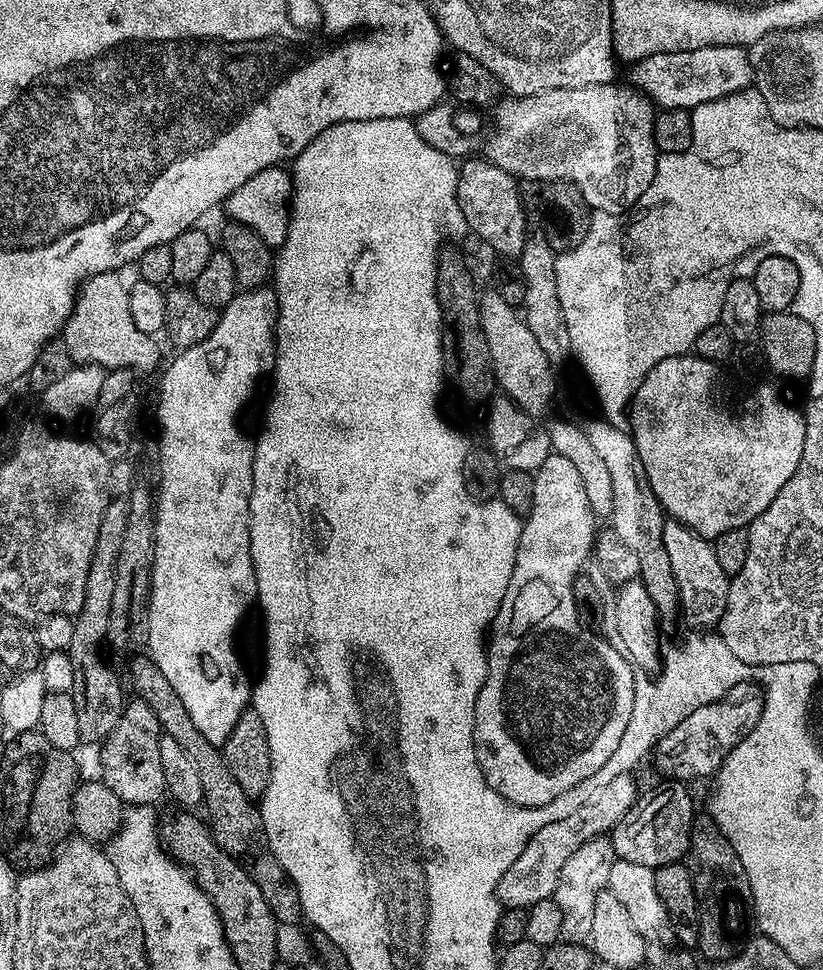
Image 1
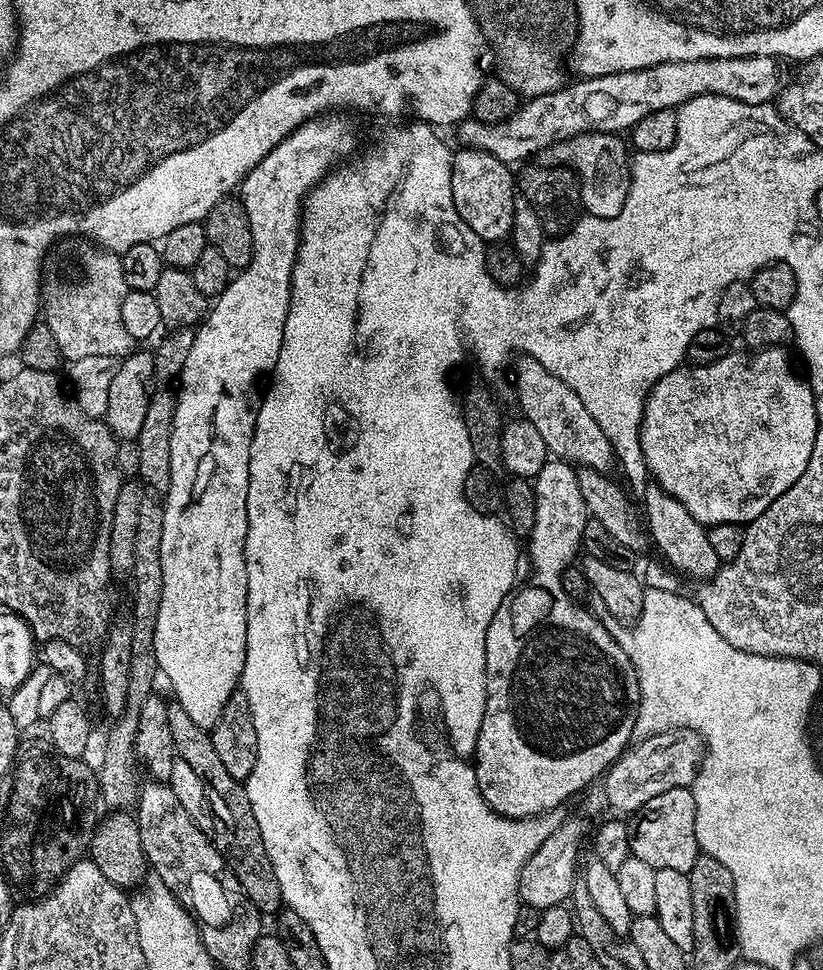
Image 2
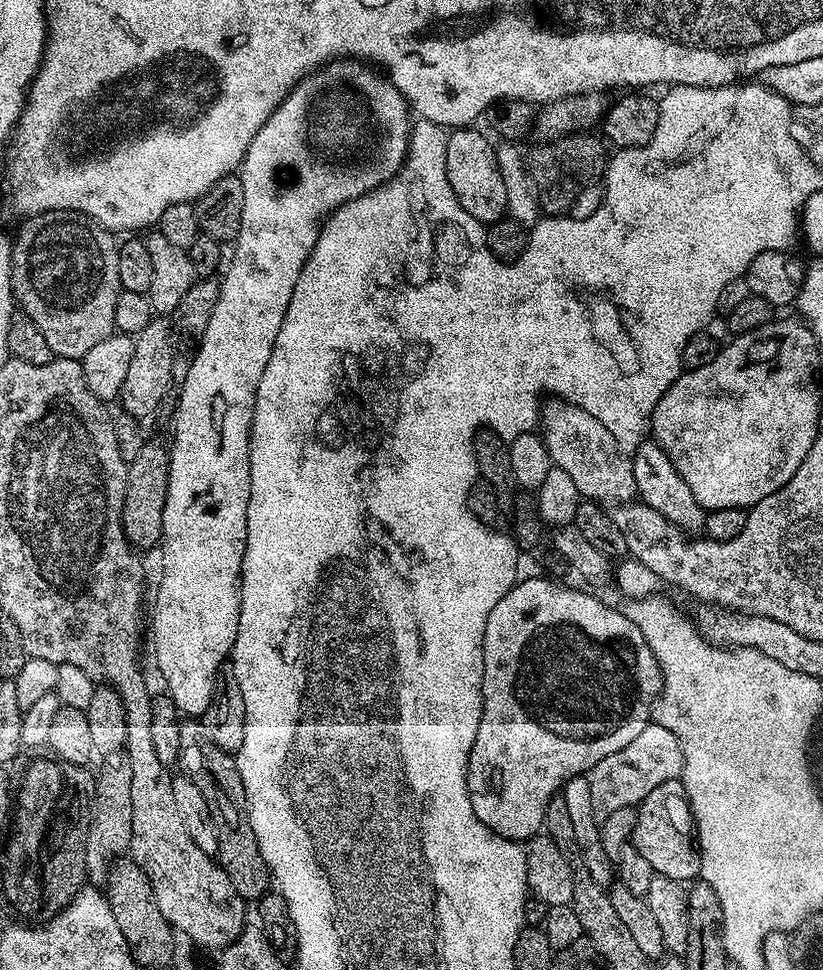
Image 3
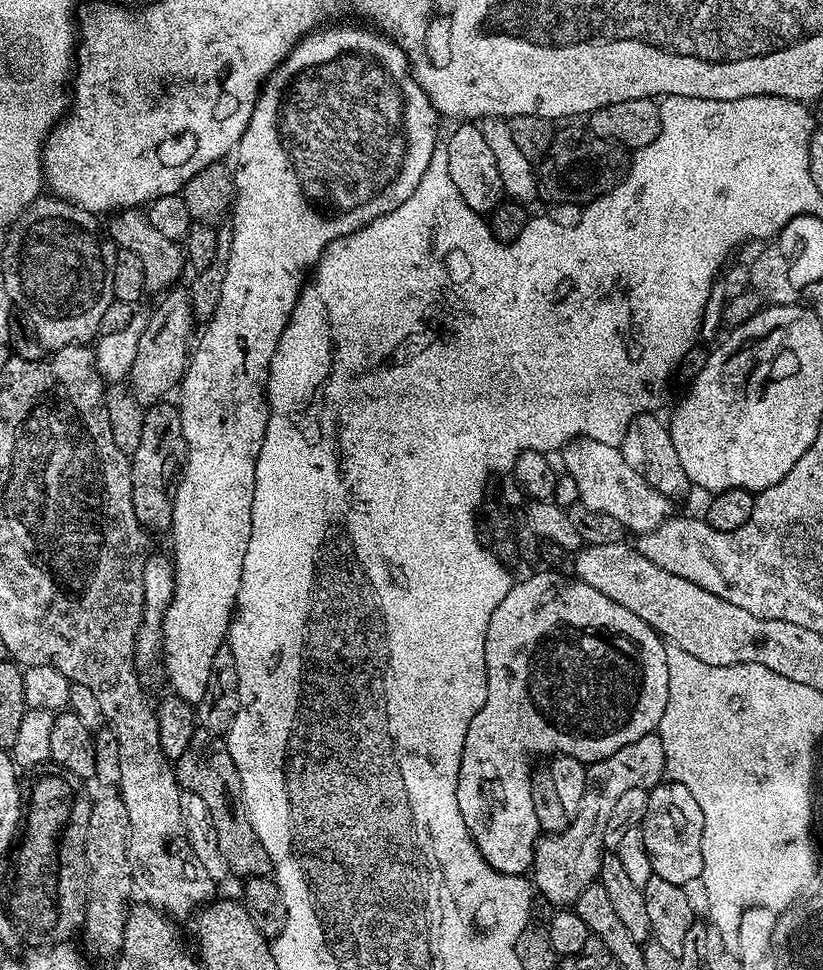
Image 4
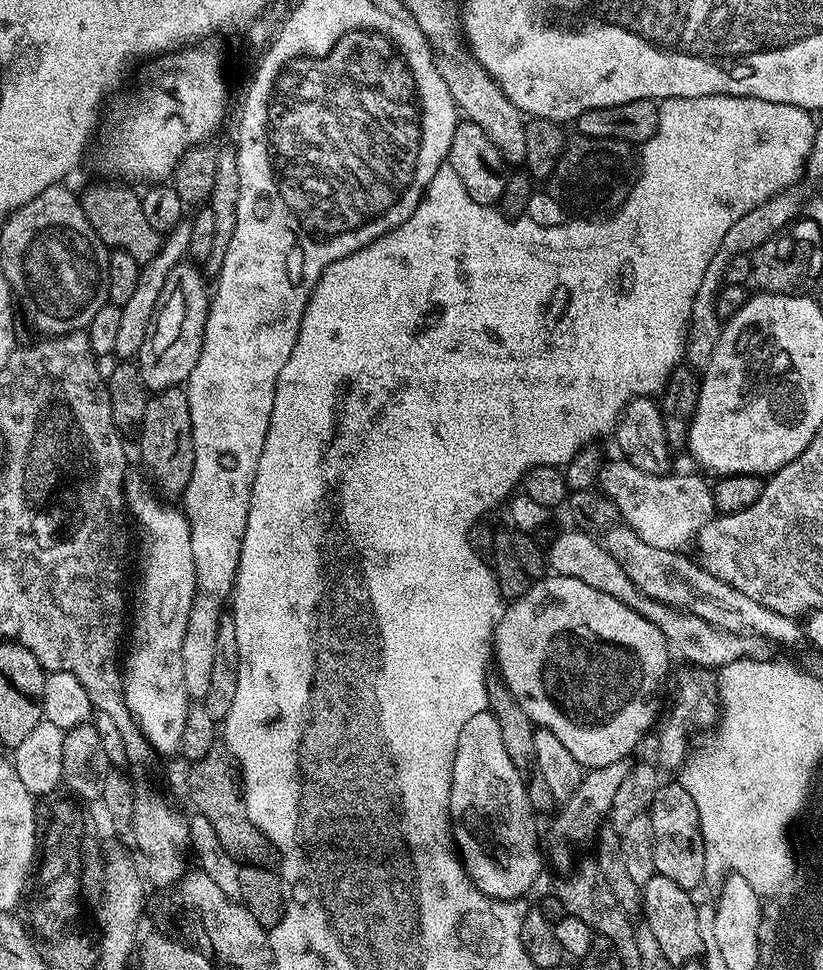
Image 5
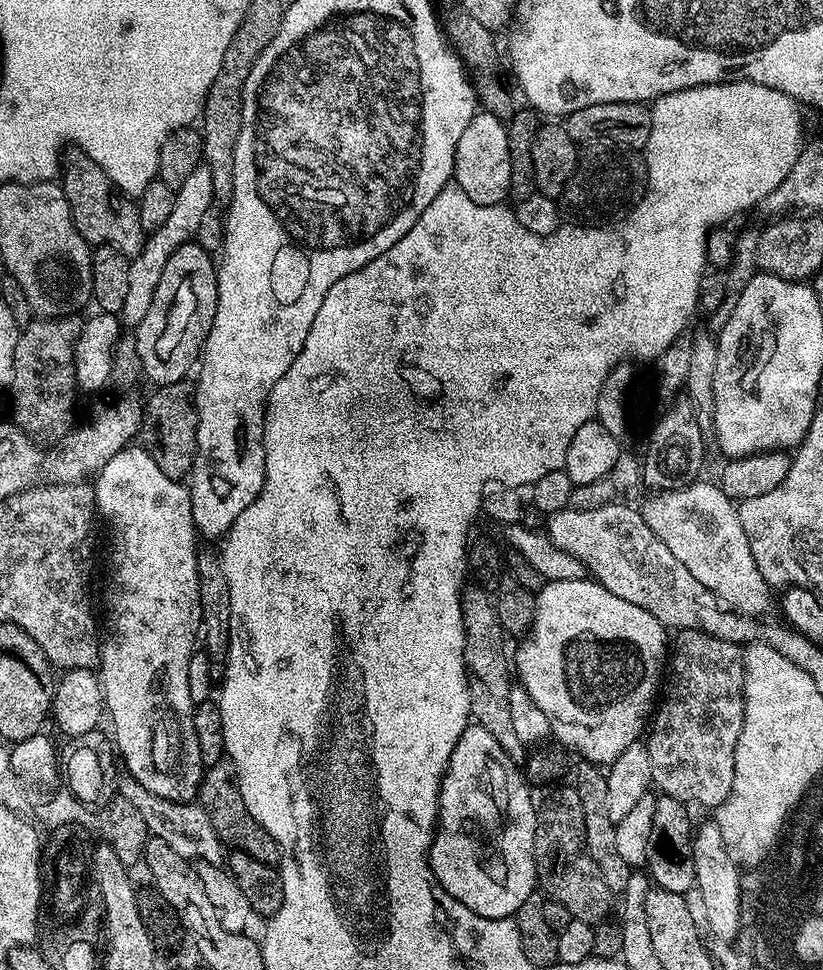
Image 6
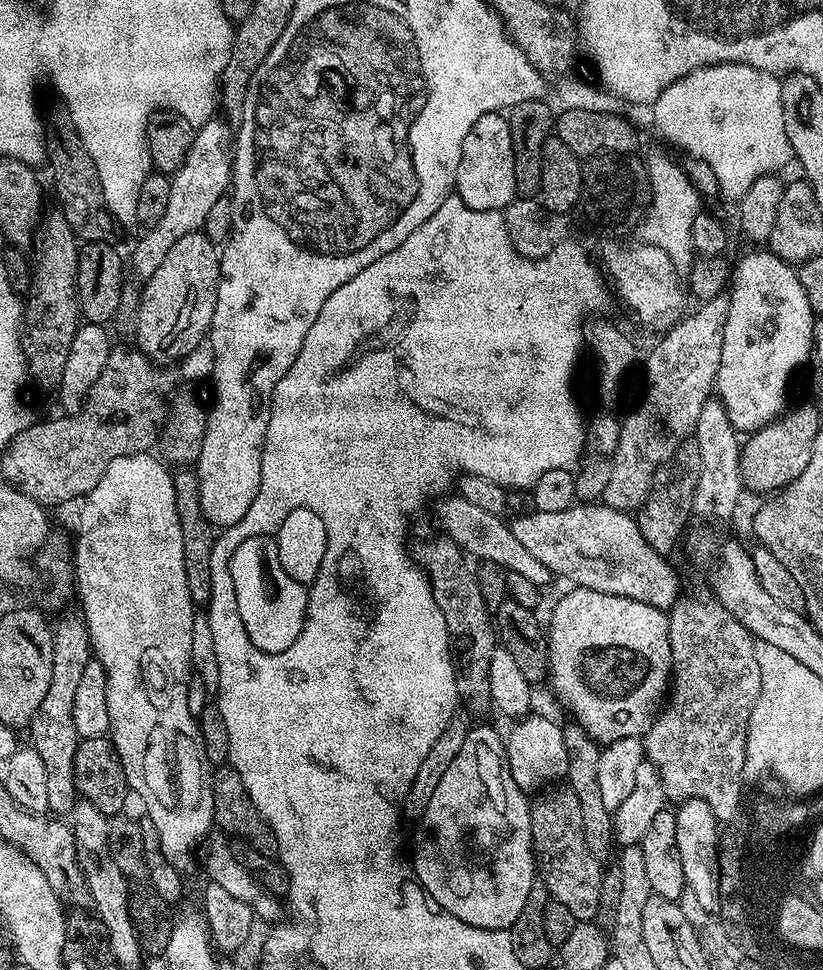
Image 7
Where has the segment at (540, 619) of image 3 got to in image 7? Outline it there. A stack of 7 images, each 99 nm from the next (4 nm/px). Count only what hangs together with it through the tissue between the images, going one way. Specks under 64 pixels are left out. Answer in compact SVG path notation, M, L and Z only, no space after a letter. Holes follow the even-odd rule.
M573 587L552 608L552 621L547 621L546 635L548 637L548 674L547 679L552 680L552 688L556 696L572 711L571 719L581 724L590 734L590 738L603 746L612 744L618 738L630 738L631 736L643 737L650 730L652 721L658 715L658 705L665 699L670 688L672 675L672 651L670 650L670 634L668 633L668 617L665 609L646 606L646 602L634 602L634 598L622 598L610 594L598 594L598 590L586 590L585 588ZM473 727L419 816L412 836L410 867L429 898L454 914L454 918L475 928L511 929L518 914L522 914L522 906L526 906L526 897L530 895L530 886L537 883L538 873L532 850L530 800L511 777L505 737L492 728Z

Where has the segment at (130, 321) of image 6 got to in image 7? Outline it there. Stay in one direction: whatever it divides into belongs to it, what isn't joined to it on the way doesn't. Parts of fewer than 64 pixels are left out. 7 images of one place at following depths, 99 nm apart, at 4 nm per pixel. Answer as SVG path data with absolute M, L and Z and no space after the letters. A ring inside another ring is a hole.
M213 118L207 120L205 124L196 128L196 137L186 154L186 162L177 172L171 173L170 179L170 199L167 202L166 210L162 213L162 218L143 229L140 241L136 244L136 249L130 256L130 272L137 276L137 281L149 280L162 266L166 259L170 246L178 242L191 232L199 232L204 227L208 211L214 207L214 202L222 198L229 191L232 183L232 161L233 153L230 145L233 143L233 135L229 132L229 125L223 119Z

